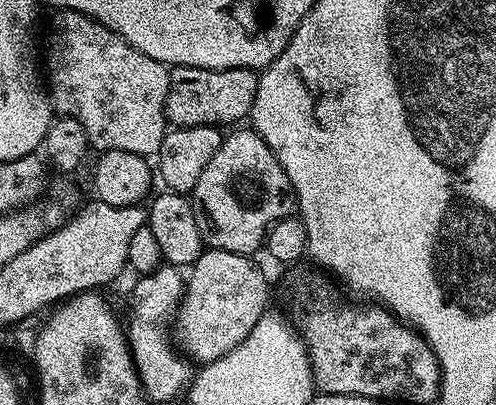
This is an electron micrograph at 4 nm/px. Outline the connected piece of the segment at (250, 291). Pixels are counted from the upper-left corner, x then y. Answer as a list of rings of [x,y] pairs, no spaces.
[[[206,248],[189,269],[182,302],[178,306],[176,340],[191,361],[199,365],[211,364],[216,358],[228,354],[228,350],[248,338],[252,326],[266,315],[270,284],[252,261],[250,256]]]

